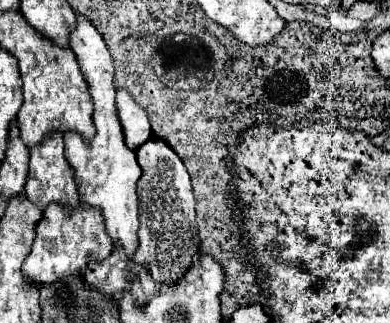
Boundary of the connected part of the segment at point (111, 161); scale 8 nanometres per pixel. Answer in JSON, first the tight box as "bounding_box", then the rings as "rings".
{"bounding_box":[64,16,142,258],"rings":[[[78,16],[78,34],[74,34],[74,54],[78,58],[80,70],[92,94],[96,136],[94,136],[94,142],[86,146],[86,142],[82,142],[78,134],[64,134],[66,160],[74,170],[74,180],[76,180],[82,202],[100,210],[104,224],[106,224],[106,232],[112,238],[112,244],[126,250],[126,256],[132,258],[138,248],[136,182],[142,176],[142,170],[136,162],[136,154],[126,150],[126,142],[122,142],[122,126],[118,126],[118,116],[114,114],[116,90],[112,86],[112,76],[114,76],[112,56],[106,48],[102,34],[98,34],[94,24],[84,20],[82,16]]]}

